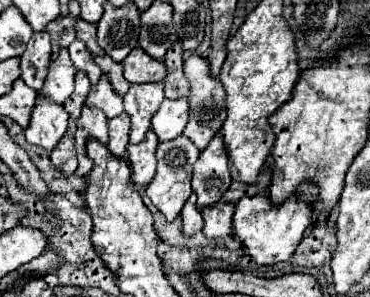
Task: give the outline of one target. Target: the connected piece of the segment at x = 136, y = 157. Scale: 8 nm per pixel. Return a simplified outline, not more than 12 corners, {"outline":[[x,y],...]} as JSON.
{"outline":[[157,136],[129,144],[133,182],[141,188],[155,176]]}

